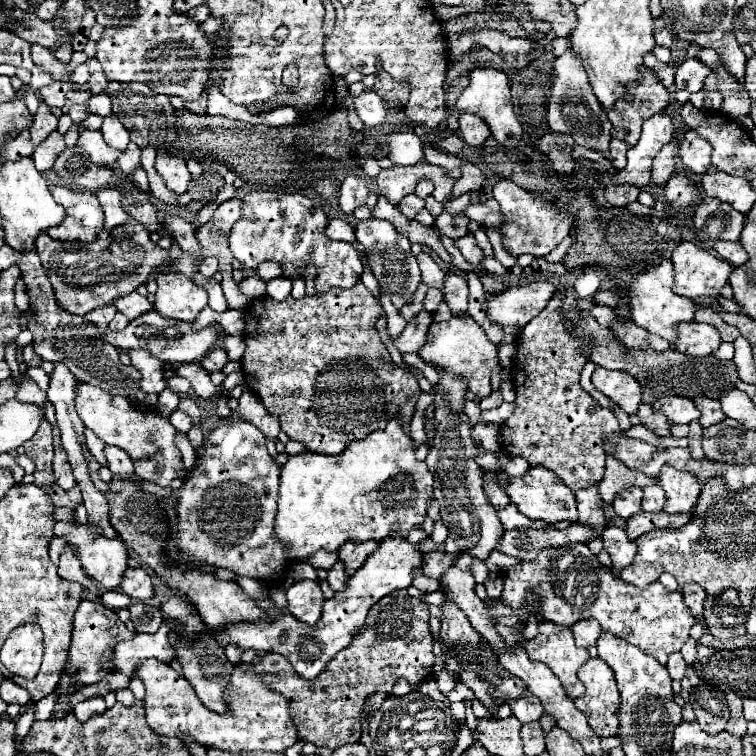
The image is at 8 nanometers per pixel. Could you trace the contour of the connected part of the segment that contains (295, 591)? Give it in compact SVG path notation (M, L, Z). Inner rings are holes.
M299 581L287 589L287 611L307 625L315 625L321 617L323 593L317 581Z

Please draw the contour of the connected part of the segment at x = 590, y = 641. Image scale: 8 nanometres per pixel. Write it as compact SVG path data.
M583 619L571 627L571 633L577 647L591 647L601 635L601 625L595 619Z

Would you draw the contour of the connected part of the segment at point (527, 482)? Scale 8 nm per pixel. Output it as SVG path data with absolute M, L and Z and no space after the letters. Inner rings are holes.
M541 465L529 467L525 475L521 477L509 477L509 475L495 475L495 483L501 485L501 489L509 495L511 503L529 519L541 519L545 523L559 523L559 521L577 521L577 503L573 491L551 471Z

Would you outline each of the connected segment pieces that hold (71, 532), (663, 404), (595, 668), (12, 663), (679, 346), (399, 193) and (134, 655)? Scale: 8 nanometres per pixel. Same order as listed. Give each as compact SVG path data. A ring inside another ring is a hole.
M59 521L53 525L53 533L56 536L63 537L65 541L77 545L77 557L81 559L81 565L85 569L85 573L95 579L103 589L107 591L119 591L121 589L121 581L123 581L123 573L127 571L129 567L129 551L127 547L123 545L123 541L119 537L115 539L107 539L99 533L97 527L89 527L89 525L73 525L73 523L65 523L65 521Z
M663 397L659 403L653 403L653 409L663 413L673 425L687 425L701 415L699 409L695 409L693 401L685 397Z
M589 659L579 669L579 681L585 685L585 695L575 701L577 709L587 717L591 729L599 737L617 737L619 729L619 691L613 669L603 659Z
M19 625L1 647L1 663L23 679L33 679L43 657L43 635L39 625Z
M695 321L679 323L675 325L675 331L677 331L677 341L671 347L689 357L711 355L721 343L719 331L707 323L695 323Z
M419 163L413 167L399 167L397 165L393 169L381 171L375 183L379 187L379 195L383 195L389 203L397 205L405 195L415 191L417 181L421 181L421 179L431 179L435 183L433 197L437 201L451 197L453 179L449 179L445 175L445 169L429 165L429 163Z
M163 621L163 625L159 627L157 633L145 635L145 633L137 633L131 641L123 641L115 647L115 671L113 673L123 673L133 677L135 675L135 667L139 661L143 659L159 659L161 663L171 665L173 659L177 659L175 647L171 643L171 633L175 633L175 637L179 641L193 641L187 633L185 633L185 625L181 621Z

